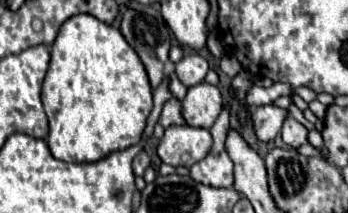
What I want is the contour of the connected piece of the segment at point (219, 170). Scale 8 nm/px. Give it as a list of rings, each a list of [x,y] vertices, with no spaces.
[[[228,109],[220,113],[210,133],[214,137],[214,145],[202,161],[190,167],[190,177],[210,187],[232,187],[234,185],[234,165],[224,145],[226,135],[228,135]]]

